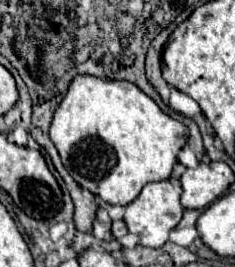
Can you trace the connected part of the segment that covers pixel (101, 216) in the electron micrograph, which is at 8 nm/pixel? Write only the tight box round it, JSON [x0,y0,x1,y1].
[92,209,114,241]

